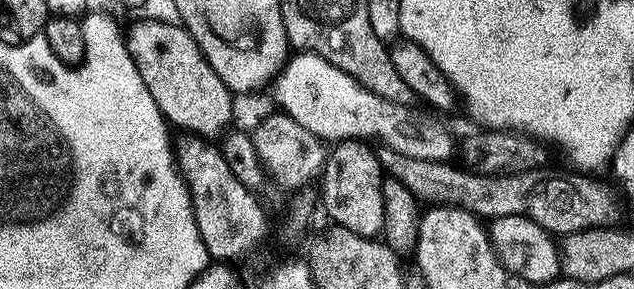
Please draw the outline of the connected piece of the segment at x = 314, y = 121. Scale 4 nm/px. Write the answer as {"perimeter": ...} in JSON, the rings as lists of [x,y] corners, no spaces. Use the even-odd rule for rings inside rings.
{"perimeter":[[[296,51],[280,67],[274,84],[278,111],[301,122],[305,130],[324,142],[360,140],[373,136],[375,141],[397,150],[397,154],[409,154],[409,158],[422,160],[450,161],[455,152],[455,140],[450,130],[439,121],[442,119],[438,115],[422,107],[411,108],[410,103],[393,102],[373,94],[345,74],[345,70],[337,70],[337,66],[325,62],[325,58],[316,52]]]}

